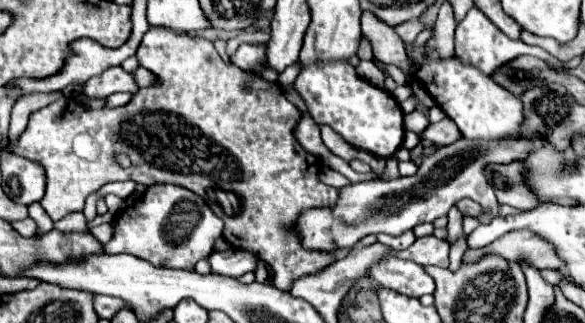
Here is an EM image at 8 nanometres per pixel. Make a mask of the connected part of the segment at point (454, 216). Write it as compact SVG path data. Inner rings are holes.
M452 208L448 212L448 242L454 242L462 234L462 214L458 208Z

